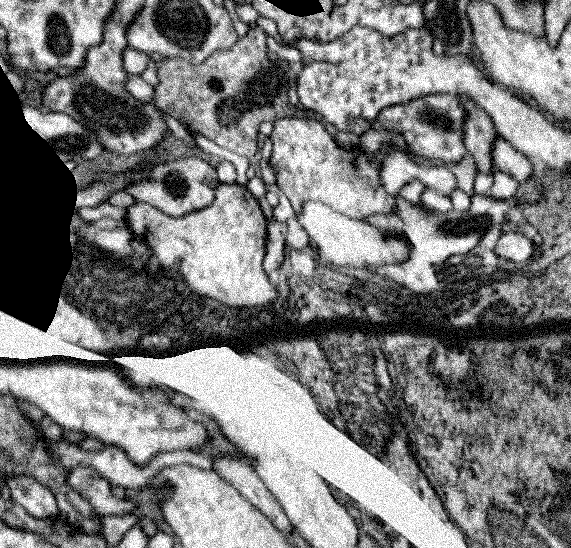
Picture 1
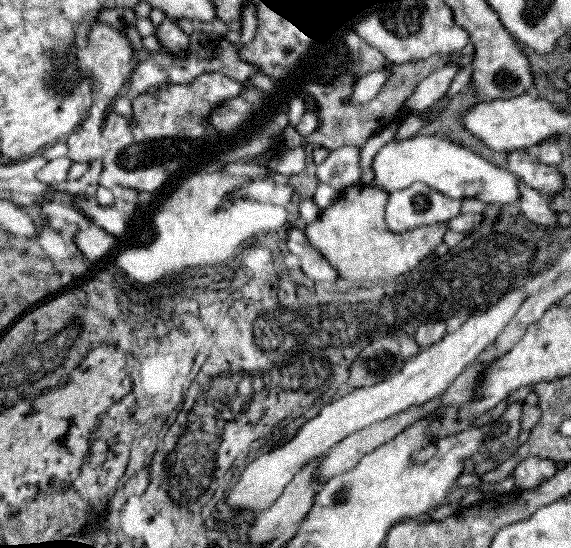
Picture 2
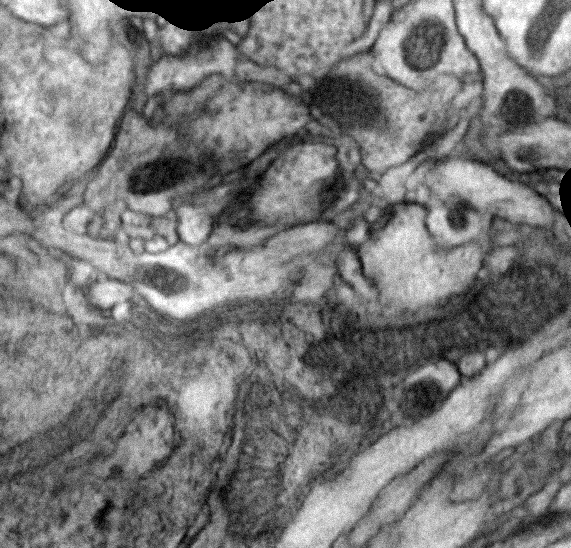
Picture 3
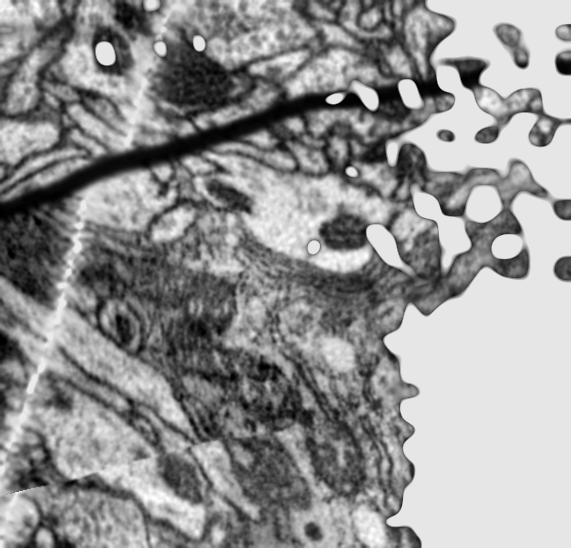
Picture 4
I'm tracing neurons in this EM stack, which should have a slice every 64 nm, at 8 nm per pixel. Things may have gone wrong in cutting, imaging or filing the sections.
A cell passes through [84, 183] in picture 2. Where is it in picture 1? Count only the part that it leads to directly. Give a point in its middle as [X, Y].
[479, 133]

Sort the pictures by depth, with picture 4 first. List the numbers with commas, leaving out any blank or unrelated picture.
4, 2, 3, 1

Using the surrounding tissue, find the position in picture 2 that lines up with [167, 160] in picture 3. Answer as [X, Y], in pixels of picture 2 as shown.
[161, 140]

